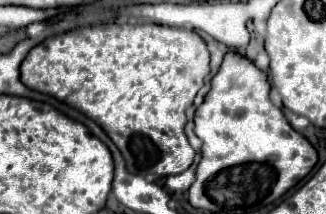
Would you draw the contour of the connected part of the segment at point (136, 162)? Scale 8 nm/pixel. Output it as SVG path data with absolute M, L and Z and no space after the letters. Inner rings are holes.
M160 24L84 26L46 38L34 46L20 66L20 80L28 88L50 94L92 118L118 146L130 174L154 174L162 178L180 174L194 162L194 150L184 134L186 108L204 86L204 76L210 72L208 62L210 54L196 32Z

